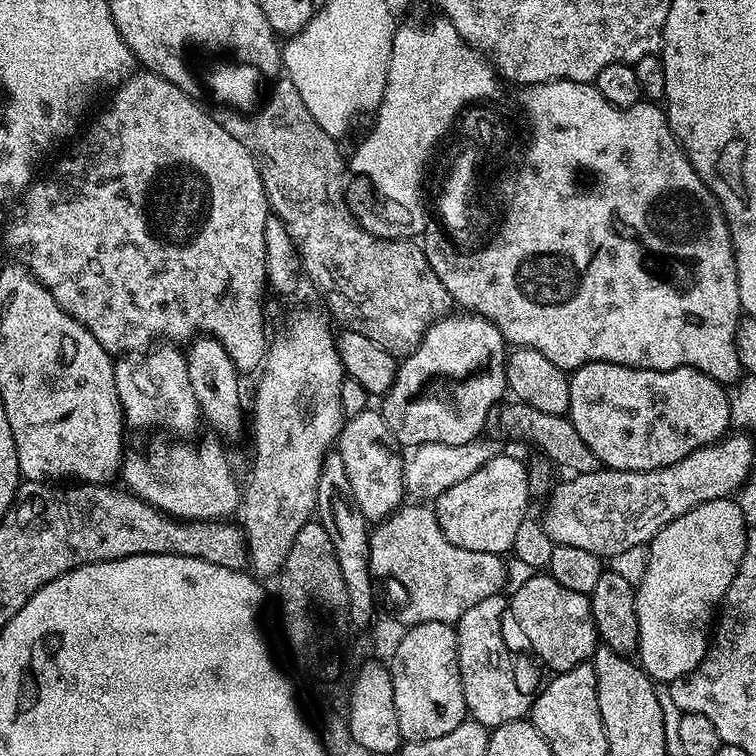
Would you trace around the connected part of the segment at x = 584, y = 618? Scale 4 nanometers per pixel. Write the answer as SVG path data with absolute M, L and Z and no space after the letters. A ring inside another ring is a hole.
M535 574L528 582L514 589L510 596L510 616L516 619L522 635L528 639L536 656L552 668L553 673L565 672L579 664L587 664L598 647L595 620L589 597L566 590L547 574Z

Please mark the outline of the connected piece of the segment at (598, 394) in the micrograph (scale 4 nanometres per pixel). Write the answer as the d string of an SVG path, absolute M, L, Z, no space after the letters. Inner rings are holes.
M594 362L593 364L583 364L582 367L575 369L569 375L568 385L570 386L570 406L566 413L571 420L574 430L578 430L582 442L594 450L594 454L599 458L601 465L605 469L613 472L649 472L655 468L665 468L690 454L699 448L705 448L707 444L715 444L716 441L725 439L726 433L732 424L730 414L730 396L726 391L725 385L702 374L697 368L671 368L665 372L650 370L649 368L628 368L624 364L607 364L606 362Z

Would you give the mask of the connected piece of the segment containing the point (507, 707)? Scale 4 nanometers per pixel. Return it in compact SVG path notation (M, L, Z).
M497 594L490 598L482 598L482 602L470 606L466 614L456 621L456 645L458 646L458 662L460 663L460 685L464 691L464 707L467 715L485 728L491 730L506 722L525 719L530 712L530 696L520 689L516 681L516 672L512 669L512 656L508 653L508 644L504 641L504 616L506 620L506 600Z

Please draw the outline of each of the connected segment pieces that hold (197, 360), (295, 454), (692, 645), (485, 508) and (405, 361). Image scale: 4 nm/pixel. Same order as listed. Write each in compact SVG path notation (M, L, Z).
M200 334L187 345L186 355L190 386L194 389L194 398L198 398L203 423L209 424L217 432L213 433L220 438L236 436L243 428L245 431L244 400L240 397L242 373L234 366L230 354L226 354L226 346L222 346L222 342L218 342L213 336Z
M296 312L288 320L284 332L271 337L264 363L259 369L260 385L256 388L256 417L251 417L250 432L256 443L256 461L252 477L242 492L246 560L257 577L275 577L283 569L286 558L298 538L298 530L313 519L316 512L319 472L324 456L337 443L346 419L342 410L342 382L346 373L336 349L336 336L327 315L316 312Z
M725 498L723 500L711 500L710 502L702 502L702 506L694 506L694 510L690 510L686 514L674 518L674 522L667 524L647 545L649 562L645 568L644 577L635 589L638 620L637 642L639 644L638 663L640 667L644 669L645 674L652 677L653 681L671 682L682 678L686 674L693 672L695 668L704 661L705 656L708 655L710 629L714 624L714 613L721 607L726 590L730 590L730 582L734 582L734 574L738 574L738 566L742 562L742 554L746 550L748 529L749 525L744 523L744 515L742 514L739 503L737 503L735 499Z
M497 454L480 470L450 486L434 500L434 511L442 534L446 534L454 546L462 546L462 550L507 553L518 533L518 526L529 515L527 472L524 460Z
M461 311L460 316L456 315L444 316L428 327L420 347L407 353L399 361L394 382L382 397L384 421L386 426L390 426L397 444L401 446L415 446L422 443L445 443L457 446L458 443L470 443L481 435L480 431L483 430L492 407L494 412L508 392L504 373L506 341L498 326L471 312Z

